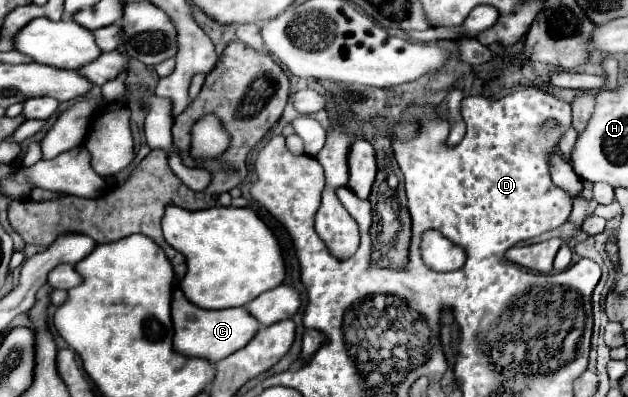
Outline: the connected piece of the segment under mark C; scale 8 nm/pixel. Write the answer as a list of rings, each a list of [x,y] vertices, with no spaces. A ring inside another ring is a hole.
[[[177,290],[173,296],[173,324],[175,324],[175,338],[173,338],[175,350],[179,354],[207,358],[213,364],[247,346],[249,340],[261,328],[261,324],[243,306],[227,310],[203,310],[191,304],[181,290]]]

